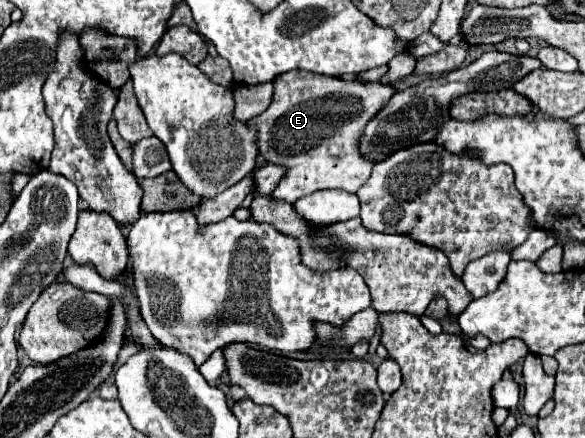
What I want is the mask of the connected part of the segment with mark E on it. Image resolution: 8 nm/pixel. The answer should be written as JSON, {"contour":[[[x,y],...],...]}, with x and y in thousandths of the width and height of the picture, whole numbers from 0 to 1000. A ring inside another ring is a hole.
{"contour":[[[496,160],[468,178],[468,219],[458,251],[421,279],[424,292],[438,297],[438,333],[448,365],[489,384],[489,397],[462,447],[468,457],[503,466],[509,452],[557,429],[585,429],[591,438],[609,438],[629,411],[639,379],[639,370],[626,365],[626,356],[615,347],[612,324],[619,320],[619,297],[626,292],[626,279],[632,279],[632,269],[639,269],[639,260],[653,251],[653,242],[670,224],[670,215],[677,215],[677,201],[670,192],[612,183],[598,187],[564,174],[544,174],[523,160]]]}

